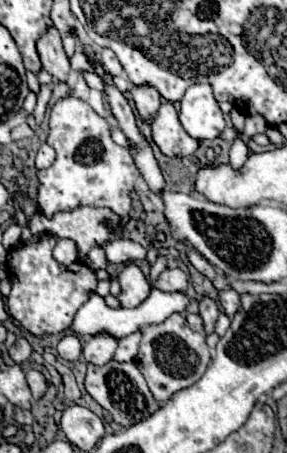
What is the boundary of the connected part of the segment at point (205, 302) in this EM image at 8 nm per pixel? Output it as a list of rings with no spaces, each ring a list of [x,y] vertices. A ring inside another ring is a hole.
[[[204,296],[200,300],[200,316],[204,320],[204,330],[206,334],[212,334],[214,332],[214,324],[216,324],[216,318],[218,318],[220,310],[218,310],[218,304],[216,300],[212,300],[210,296]]]

